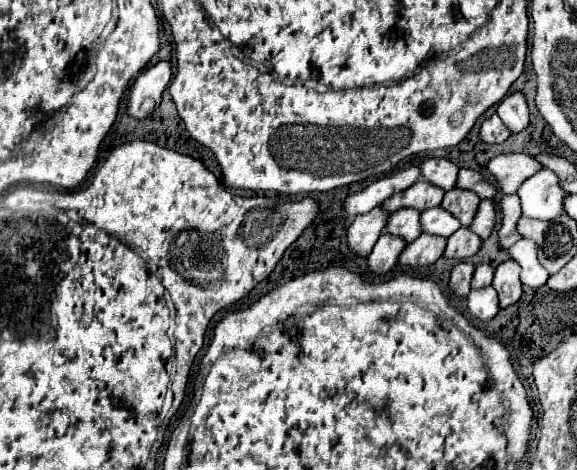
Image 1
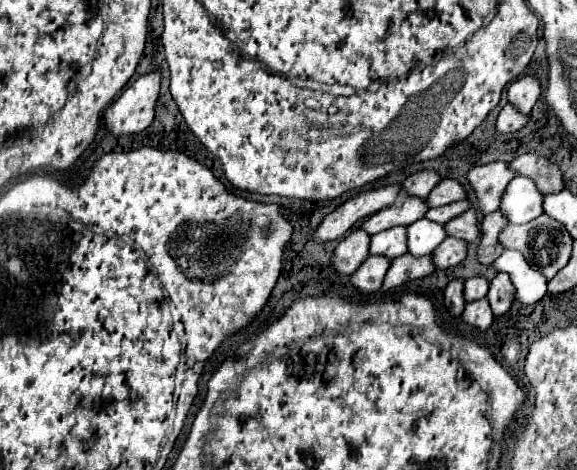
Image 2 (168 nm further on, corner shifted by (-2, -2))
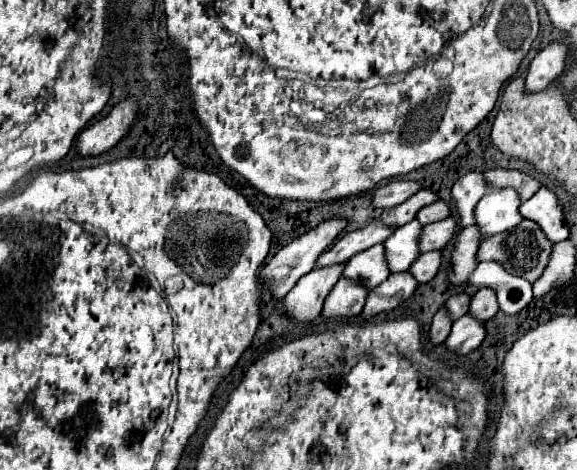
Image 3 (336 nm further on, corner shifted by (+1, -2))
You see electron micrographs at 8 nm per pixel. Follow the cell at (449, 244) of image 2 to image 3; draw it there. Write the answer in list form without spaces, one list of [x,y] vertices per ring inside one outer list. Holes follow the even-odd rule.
[[[432,250],[432,252],[424,252],[418,256],[418,260],[410,266],[410,272],[412,276],[420,282],[420,284],[426,284],[430,282],[436,272],[440,270],[440,264],[442,264],[442,252],[440,250]]]

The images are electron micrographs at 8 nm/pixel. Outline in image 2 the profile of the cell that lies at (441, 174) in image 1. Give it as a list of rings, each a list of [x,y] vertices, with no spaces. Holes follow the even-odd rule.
[[[421,170],[421,172],[415,172],[415,174],[411,174],[409,178],[405,178],[401,182],[401,192],[425,200],[429,196],[429,192],[433,190],[433,186],[437,186],[439,180],[441,178],[439,178],[437,172],[433,172],[433,170]]]

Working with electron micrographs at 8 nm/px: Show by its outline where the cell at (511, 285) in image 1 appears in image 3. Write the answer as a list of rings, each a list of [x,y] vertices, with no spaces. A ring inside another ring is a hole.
[[[480,288],[472,302],[470,302],[470,314],[480,318],[482,322],[490,320],[494,314],[498,312],[498,300],[496,300],[496,292],[492,288]]]

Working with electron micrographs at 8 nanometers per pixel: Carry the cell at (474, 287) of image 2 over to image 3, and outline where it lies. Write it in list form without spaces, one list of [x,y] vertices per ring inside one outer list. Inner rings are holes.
[[[458,292],[458,294],[452,294],[452,296],[448,298],[446,308],[448,308],[448,314],[452,314],[452,320],[468,314],[470,300],[472,300],[472,296],[466,294],[466,292]]]

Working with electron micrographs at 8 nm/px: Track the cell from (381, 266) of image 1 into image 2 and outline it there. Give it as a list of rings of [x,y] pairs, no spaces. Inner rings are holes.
[[[373,256],[373,258],[367,258],[359,270],[355,270],[355,274],[351,276],[351,284],[363,292],[363,294],[373,294],[381,288],[383,284],[383,278],[385,278],[385,272],[389,268],[389,260],[385,256]]]

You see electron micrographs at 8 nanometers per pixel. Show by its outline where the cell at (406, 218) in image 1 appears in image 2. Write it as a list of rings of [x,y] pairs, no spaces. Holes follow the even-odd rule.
[[[395,226],[391,230],[375,234],[371,238],[369,256],[375,256],[375,254],[381,254],[389,260],[395,260],[395,258],[407,254],[407,228]]]

